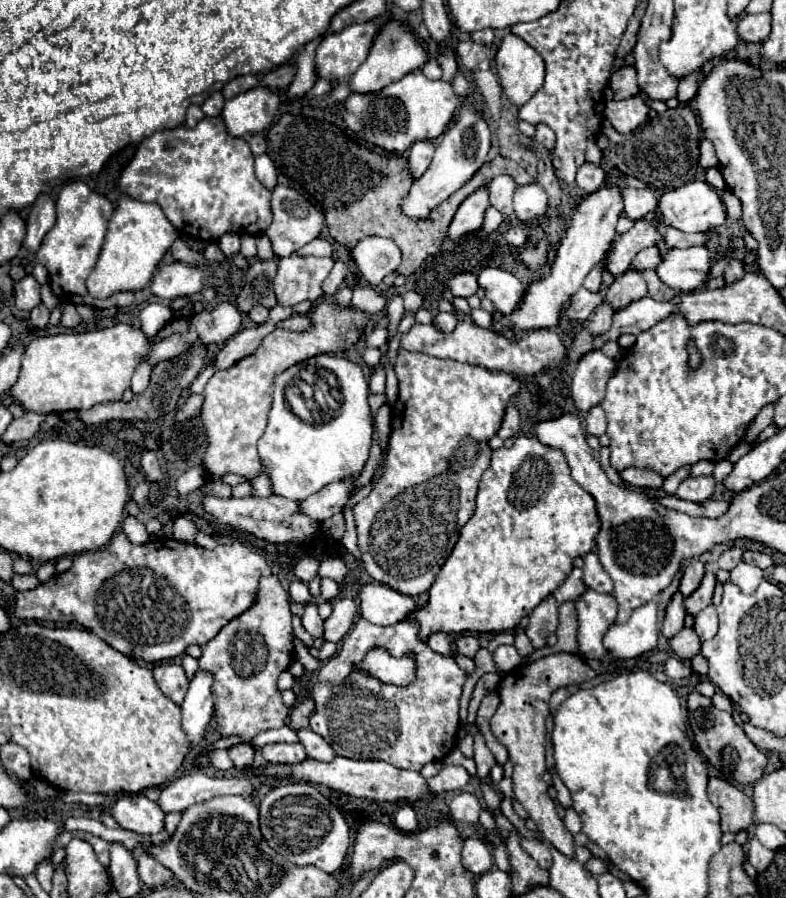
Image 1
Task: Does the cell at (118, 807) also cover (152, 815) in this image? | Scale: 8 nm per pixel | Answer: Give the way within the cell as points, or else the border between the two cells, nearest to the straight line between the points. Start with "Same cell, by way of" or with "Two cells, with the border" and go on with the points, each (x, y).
Same cell, by way of (153, 823), (153, 815)

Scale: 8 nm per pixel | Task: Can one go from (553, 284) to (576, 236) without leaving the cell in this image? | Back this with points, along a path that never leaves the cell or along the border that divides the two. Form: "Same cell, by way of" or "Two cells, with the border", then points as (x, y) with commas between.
Same cell, by way of (572, 255)

